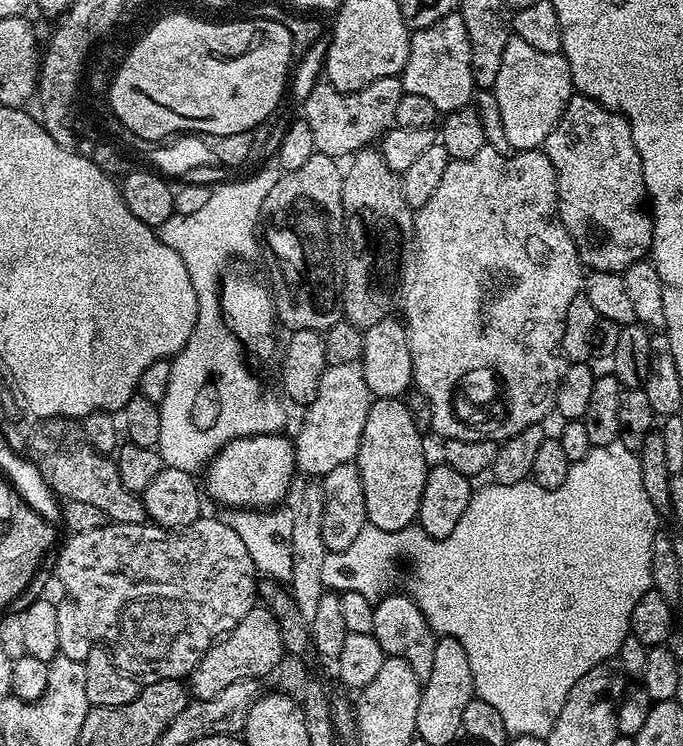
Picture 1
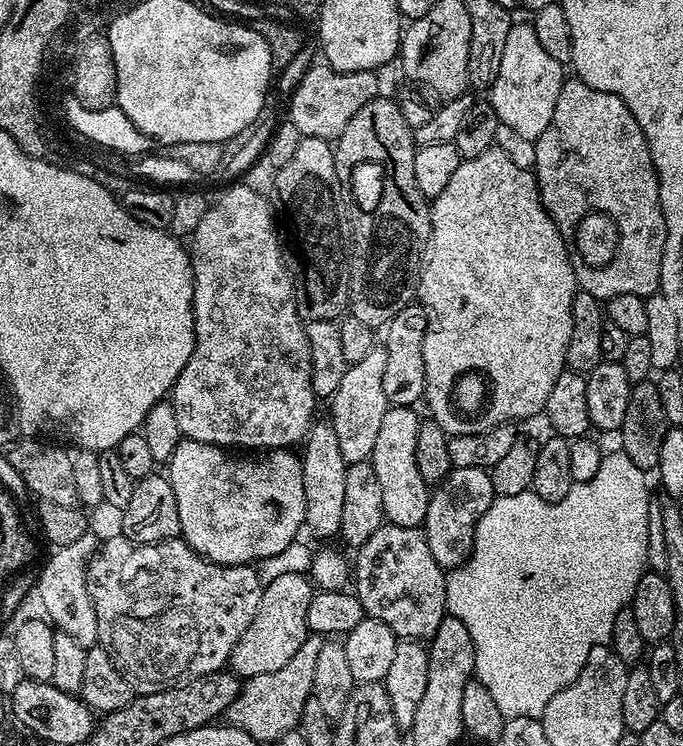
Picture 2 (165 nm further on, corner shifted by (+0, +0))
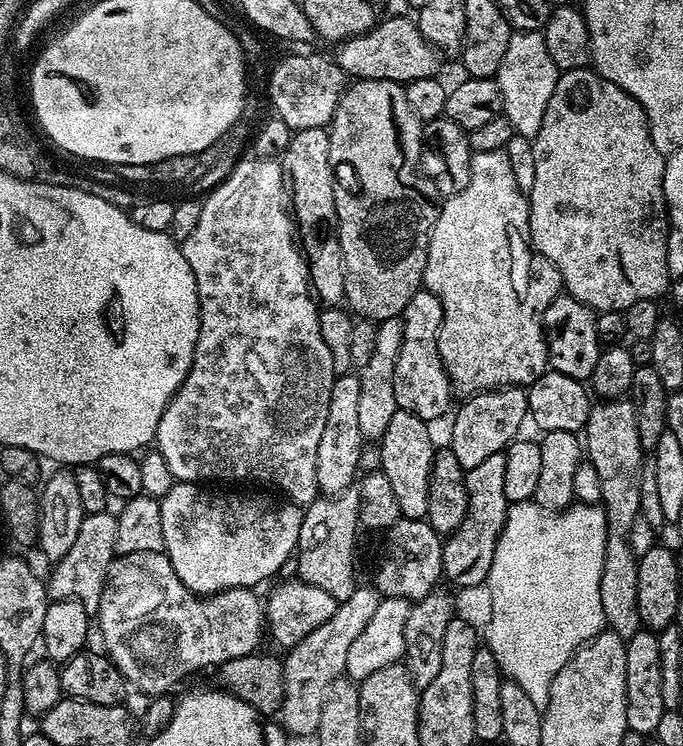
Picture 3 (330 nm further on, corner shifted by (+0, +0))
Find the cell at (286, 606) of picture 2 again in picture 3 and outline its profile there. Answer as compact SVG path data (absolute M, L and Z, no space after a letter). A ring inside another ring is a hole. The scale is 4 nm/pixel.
M353 486L342 490L337 496L321 495L303 509L304 517L296 543L294 565L296 564L297 570L300 571L297 572L299 579L303 580L305 584L313 584L333 594L339 593L339 588L344 596L354 594L354 590L358 587L358 580L356 580L356 532L358 533L360 528L359 501L359 487Z

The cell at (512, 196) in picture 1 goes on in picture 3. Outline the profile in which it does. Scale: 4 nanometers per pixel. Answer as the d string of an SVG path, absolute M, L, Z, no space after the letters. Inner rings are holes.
M507 151L473 152L470 162L470 182L466 182L466 190L447 197L440 205L440 213L428 235L428 257L424 271L423 287L442 302L442 326L438 334L438 354L444 363L444 369L457 393L475 394L491 392L494 388L511 388L513 386L531 386L543 372L549 371L548 344L544 341L544 315L546 306L561 295L562 285L558 270L547 260L536 255L532 241L528 239L528 197L518 190L518 182L514 179L514 170L510 167Z

